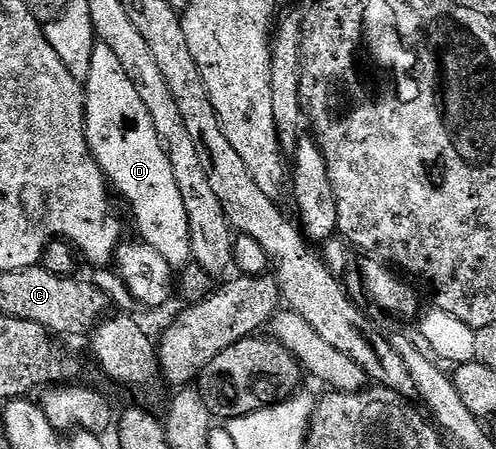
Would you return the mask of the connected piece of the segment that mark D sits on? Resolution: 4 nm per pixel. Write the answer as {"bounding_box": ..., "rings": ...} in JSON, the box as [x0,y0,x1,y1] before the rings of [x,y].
{"bounding_box":[85,42,192,269],"rings":[[[105,42],[93,48],[85,70],[86,140],[90,151],[117,198],[130,203],[141,240],[160,252],[171,267],[181,269],[192,259],[187,209],[176,185],[171,159],[166,156],[156,125],[152,125],[152,113],[140,101],[140,93],[136,93],[136,85],[124,73],[120,57]]]}

